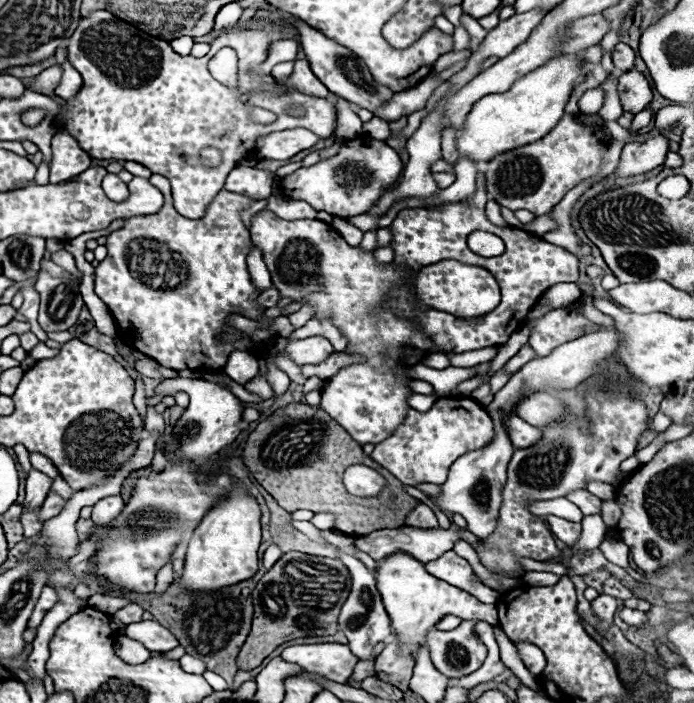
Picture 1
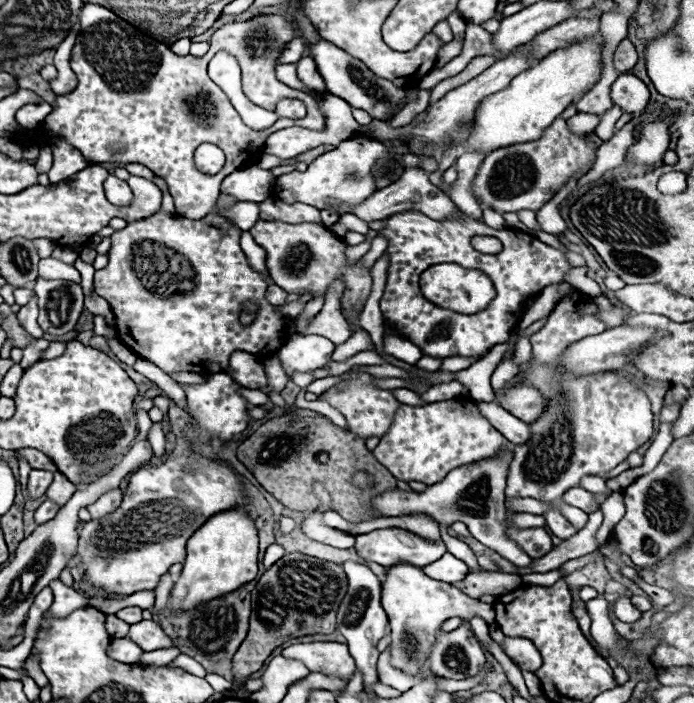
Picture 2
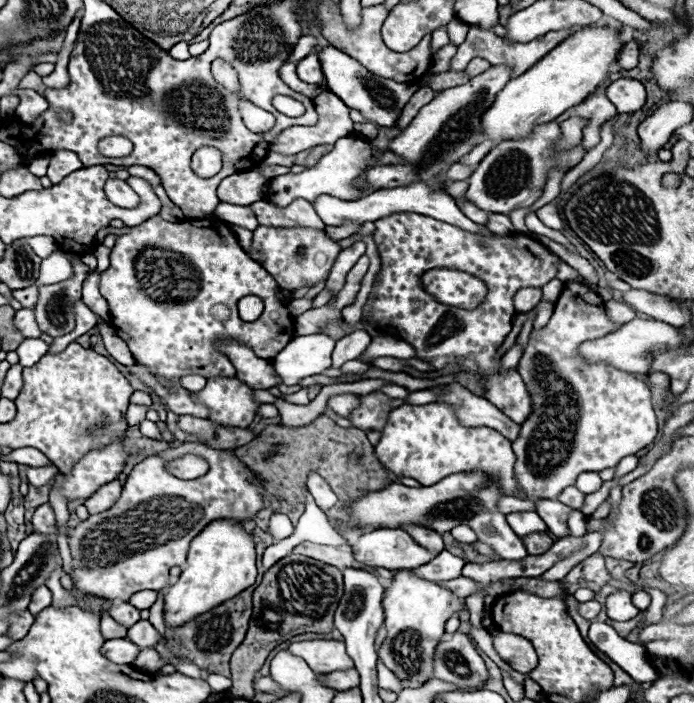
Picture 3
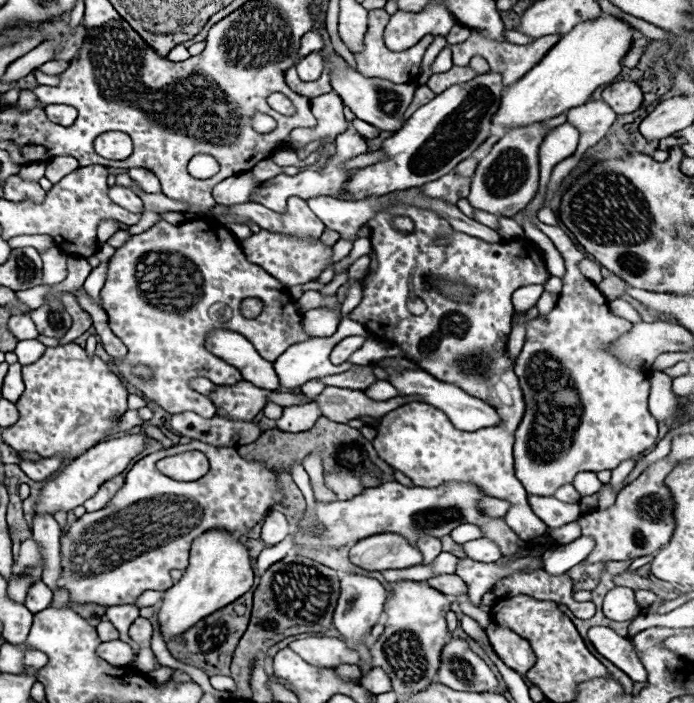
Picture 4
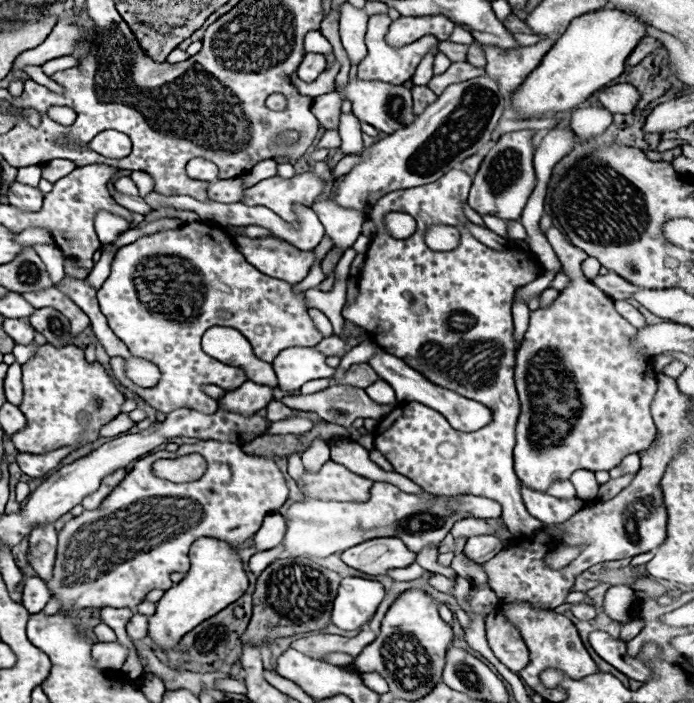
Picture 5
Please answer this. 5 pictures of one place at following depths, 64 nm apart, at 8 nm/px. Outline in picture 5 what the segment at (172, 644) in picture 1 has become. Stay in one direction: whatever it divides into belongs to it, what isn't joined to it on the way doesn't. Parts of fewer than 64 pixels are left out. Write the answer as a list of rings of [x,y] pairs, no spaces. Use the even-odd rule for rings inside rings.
[[[136,612],[130,620],[128,620],[128,624],[126,624],[126,632],[128,632],[128,636],[132,638],[132,640],[136,640],[136,638],[144,638],[146,636],[146,624],[148,624],[148,618],[144,616],[144,614],[140,614],[140,612]]]

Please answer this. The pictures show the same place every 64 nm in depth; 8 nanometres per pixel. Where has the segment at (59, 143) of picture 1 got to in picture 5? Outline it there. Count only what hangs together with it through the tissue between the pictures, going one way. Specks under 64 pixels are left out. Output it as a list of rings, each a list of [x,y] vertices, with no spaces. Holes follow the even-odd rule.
[[[52,160],[42,167],[42,178],[48,182],[55,183],[56,180],[64,178],[64,174],[70,174],[76,168],[74,162],[68,160]]]

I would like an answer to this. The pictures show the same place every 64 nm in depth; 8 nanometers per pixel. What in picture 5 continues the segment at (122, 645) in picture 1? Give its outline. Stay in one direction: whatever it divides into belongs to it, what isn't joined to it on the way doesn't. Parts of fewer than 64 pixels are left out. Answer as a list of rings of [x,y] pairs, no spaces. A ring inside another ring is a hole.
[[[98,642],[92,646],[92,662],[100,670],[120,670],[128,650],[116,642]]]

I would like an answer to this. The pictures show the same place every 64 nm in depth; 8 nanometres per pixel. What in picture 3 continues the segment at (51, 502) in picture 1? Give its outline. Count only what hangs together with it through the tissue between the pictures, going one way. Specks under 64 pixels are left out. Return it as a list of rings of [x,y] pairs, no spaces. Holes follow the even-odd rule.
[[[42,504],[34,512],[32,526],[34,526],[34,532],[40,532],[40,534],[52,534],[52,530],[56,530],[56,520],[54,520],[54,512],[50,504]]]

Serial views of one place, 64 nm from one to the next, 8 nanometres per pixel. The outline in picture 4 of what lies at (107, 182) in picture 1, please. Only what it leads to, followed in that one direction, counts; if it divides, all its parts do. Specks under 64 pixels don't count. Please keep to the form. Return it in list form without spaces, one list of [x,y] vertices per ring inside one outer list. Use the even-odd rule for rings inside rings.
[[[110,186],[108,196],[112,198],[112,202],[116,202],[118,206],[122,206],[122,208],[126,208],[130,212],[142,212],[142,200],[134,192],[130,192],[128,188]]]

